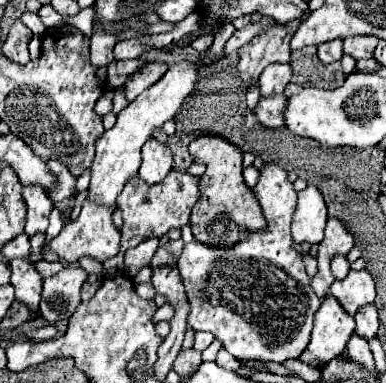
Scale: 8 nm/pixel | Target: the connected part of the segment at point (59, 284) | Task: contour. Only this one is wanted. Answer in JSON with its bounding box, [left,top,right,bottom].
[41,267,87,323]

